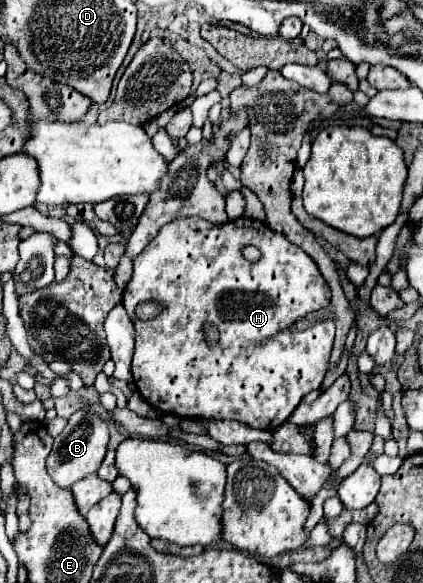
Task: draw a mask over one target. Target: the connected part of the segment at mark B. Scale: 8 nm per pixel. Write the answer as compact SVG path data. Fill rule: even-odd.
M76 411L70 417L66 429L54 439L52 453L46 461L50 477L54 479L54 483L60 489L70 489L76 481L98 471L98 467L106 455L106 445L108 445L108 423L102 421L92 411Z

